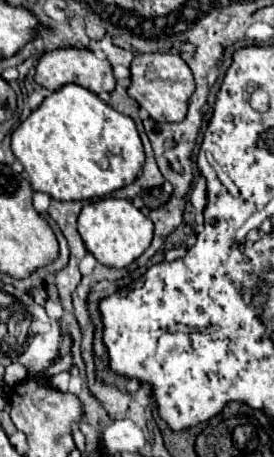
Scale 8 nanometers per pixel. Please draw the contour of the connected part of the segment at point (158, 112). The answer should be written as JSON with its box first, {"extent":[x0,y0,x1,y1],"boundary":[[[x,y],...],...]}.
{"extent":[128,53,194,123],"boundary":[[[142,53],[132,61],[132,83],[128,95],[144,107],[154,121],[178,123],[188,113],[188,103],[194,93],[194,75],[180,55],[170,53]]]}

